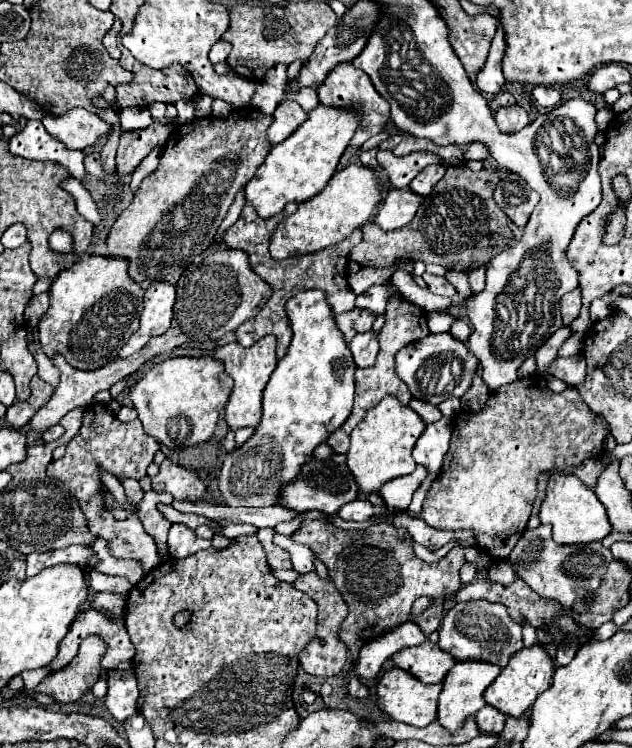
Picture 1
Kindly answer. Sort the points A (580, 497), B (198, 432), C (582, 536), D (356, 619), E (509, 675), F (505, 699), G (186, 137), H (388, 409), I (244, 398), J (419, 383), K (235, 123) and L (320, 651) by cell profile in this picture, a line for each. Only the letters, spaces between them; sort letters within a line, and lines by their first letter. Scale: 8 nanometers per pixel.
A C
B
D
E F
G K
H
I
J
L

